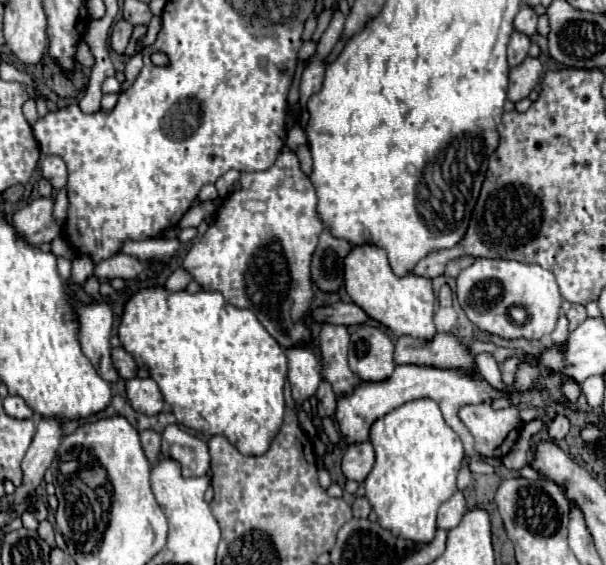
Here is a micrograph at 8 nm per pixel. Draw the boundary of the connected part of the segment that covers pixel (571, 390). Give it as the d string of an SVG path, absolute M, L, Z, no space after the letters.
M566 378L566 382L562 384L562 396L570 402L570 404L574 404L578 398L580 398L580 394L582 394L582 386L574 380L574 378Z

